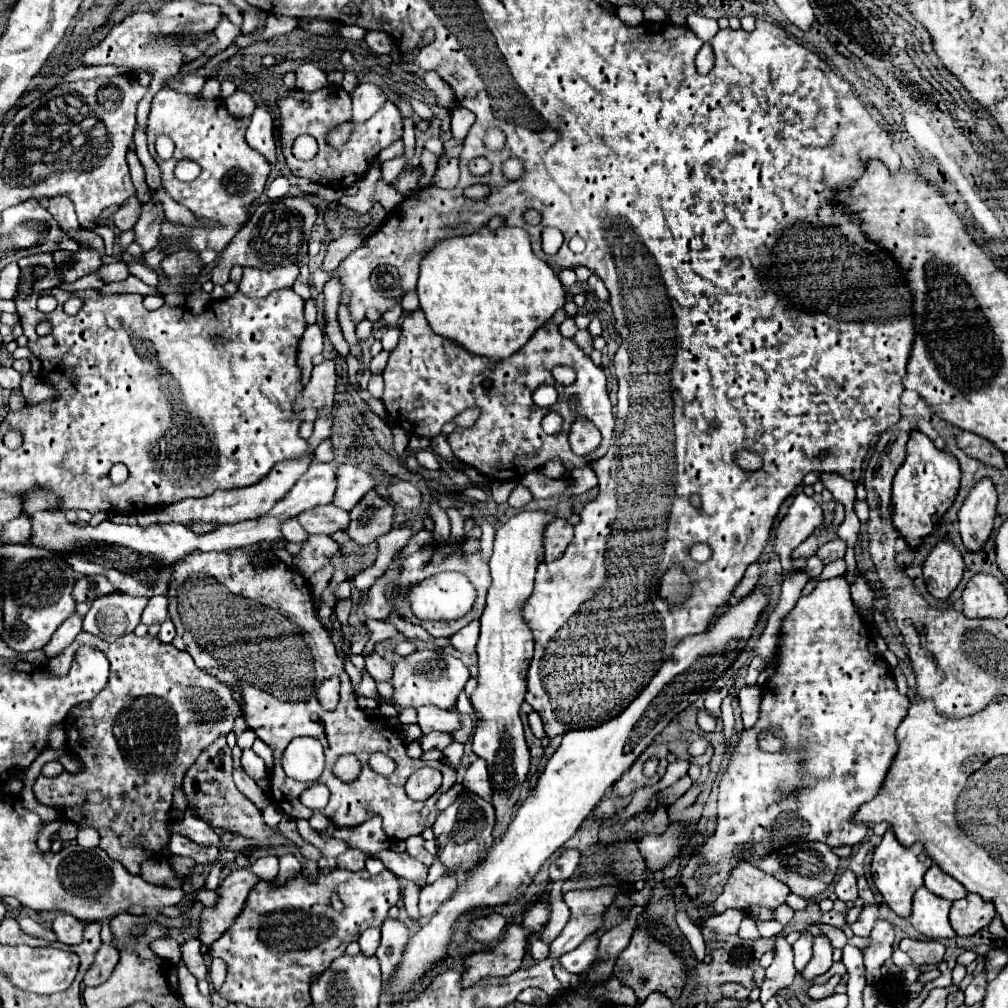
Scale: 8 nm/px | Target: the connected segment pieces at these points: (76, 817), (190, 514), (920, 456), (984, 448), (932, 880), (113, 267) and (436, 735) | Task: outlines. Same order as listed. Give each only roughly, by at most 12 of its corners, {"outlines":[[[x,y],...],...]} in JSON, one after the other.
{"outlines":[[[159,636],[105,644],[35,798],[127,872],[167,856],[185,772],[241,706]],[[279,462],[245,490],[137,514],[137,523],[233,524],[269,512],[311,462]],[[921,430],[893,478],[893,526],[919,546],[953,504],[957,458]],[[959,432],[957,444],[965,454],[999,470],[1005,454],[973,432]],[[937,864],[925,872],[927,890],[949,902],[967,894],[965,886]],[[123,262],[103,264],[95,272],[105,284],[129,276]],[[433,732],[421,738],[423,750],[445,750],[453,734]]]}

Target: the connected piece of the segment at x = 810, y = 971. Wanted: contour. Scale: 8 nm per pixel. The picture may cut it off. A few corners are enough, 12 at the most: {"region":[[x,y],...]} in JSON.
{"region":[[827,936],[813,938],[813,958],[801,972],[807,980],[831,968]]}

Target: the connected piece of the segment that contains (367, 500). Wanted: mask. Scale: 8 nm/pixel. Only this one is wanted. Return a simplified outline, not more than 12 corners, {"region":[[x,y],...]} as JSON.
{"region":[[375,490],[349,514],[345,532],[371,544],[393,528],[395,510]]}

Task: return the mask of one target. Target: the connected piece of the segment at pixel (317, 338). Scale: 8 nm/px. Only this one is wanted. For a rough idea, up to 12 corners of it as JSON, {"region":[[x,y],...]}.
{"region":[[317,324],[307,326],[297,364],[301,384],[313,370],[311,358],[323,352],[323,332]]}

